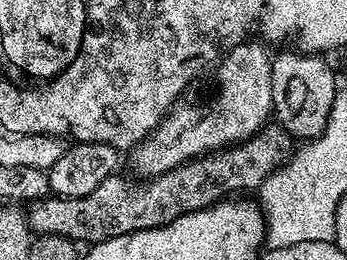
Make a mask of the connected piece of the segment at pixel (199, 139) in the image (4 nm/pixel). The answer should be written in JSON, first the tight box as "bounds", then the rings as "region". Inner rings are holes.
{"bounds":[133,42,272,177],"region":[[[243,42],[229,49],[226,61],[223,59],[218,68],[218,93],[208,104],[179,103],[166,115],[165,120],[151,132],[137,148],[133,149],[134,168],[139,177],[159,176],[185,160],[218,152],[231,144],[239,144],[255,136],[266,127],[272,116],[272,70],[271,53],[262,42],[250,44]],[[223,63],[223,64],[222,64]],[[222,64],[222,65],[221,65]]]}

